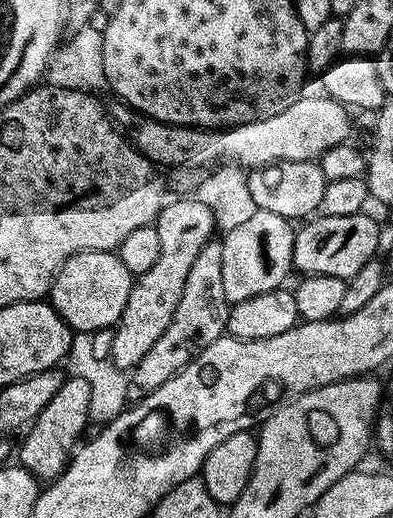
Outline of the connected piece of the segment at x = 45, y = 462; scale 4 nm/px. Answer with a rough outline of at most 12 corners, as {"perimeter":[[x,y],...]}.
{"perimeter":[[68,376],[33,420],[20,466],[38,480],[65,469],[91,387]]}

